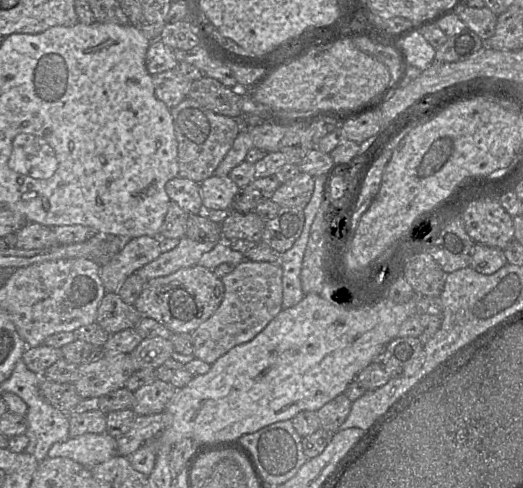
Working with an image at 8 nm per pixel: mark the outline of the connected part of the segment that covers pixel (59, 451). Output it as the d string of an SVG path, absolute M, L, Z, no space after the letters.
M107 432L86 433L53 444L47 457L67 457L83 465L96 465L118 454L116 438Z

